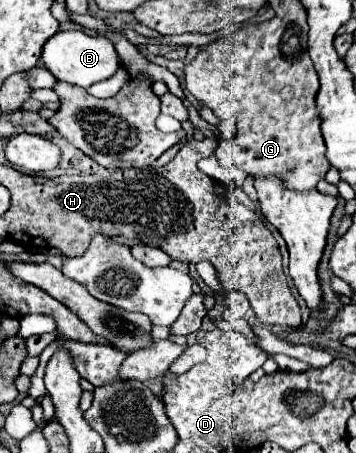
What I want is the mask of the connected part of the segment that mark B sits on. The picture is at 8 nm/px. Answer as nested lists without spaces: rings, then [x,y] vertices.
[[[78,29],[76,31],[58,31],[54,35],[54,39],[50,39],[44,45],[42,63],[48,67],[48,71],[58,81],[66,81],[66,83],[78,85],[78,87],[90,87],[98,81],[104,81],[104,79],[112,77],[120,67],[120,59],[114,49],[114,43],[108,37],[102,37],[102,35],[90,37]]]

